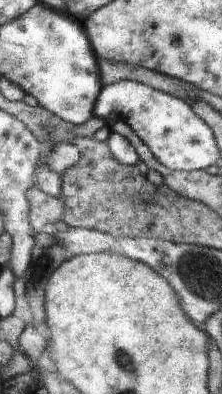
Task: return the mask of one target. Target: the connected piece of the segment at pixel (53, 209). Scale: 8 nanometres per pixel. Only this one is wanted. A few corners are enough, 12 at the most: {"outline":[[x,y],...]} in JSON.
{"outline":[[34,186],[32,227],[36,235],[65,221],[66,204]]}

